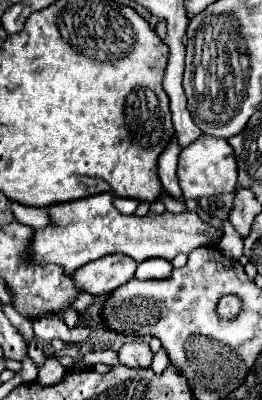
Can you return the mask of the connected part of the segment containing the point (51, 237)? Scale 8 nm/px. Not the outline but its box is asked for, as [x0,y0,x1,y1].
[27,194,223,274]

